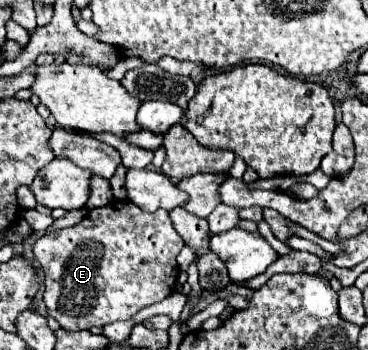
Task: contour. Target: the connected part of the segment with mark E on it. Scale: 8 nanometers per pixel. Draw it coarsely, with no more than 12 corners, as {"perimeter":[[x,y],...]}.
{"perimeter":[[119,200],[33,246],[65,330],[175,292],[185,242]]}

